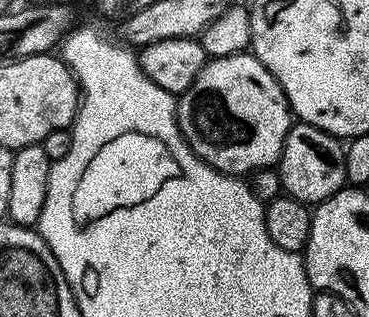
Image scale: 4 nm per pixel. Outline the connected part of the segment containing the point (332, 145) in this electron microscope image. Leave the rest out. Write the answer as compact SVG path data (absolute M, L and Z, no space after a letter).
M298 121L293 124L284 141L282 156L278 158L276 170L282 179L282 190L285 194L298 199L307 205L317 205L332 197L343 187L347 186L346 170L344 169L344 157L346 148L335 136L329 135L324 129L316 129L316 125Z

